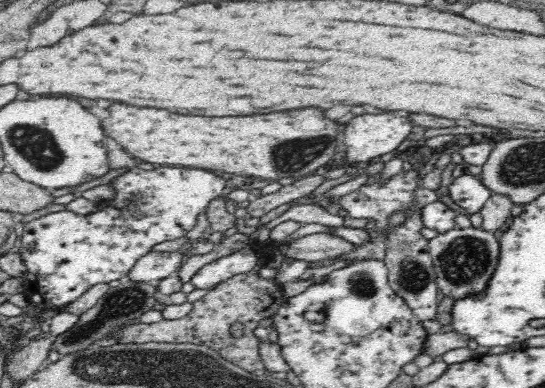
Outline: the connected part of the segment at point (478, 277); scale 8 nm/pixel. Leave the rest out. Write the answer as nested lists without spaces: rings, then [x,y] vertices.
[[[481,228],[453,229],[428,240],[428,251],[436,272],[437,286],[445,296],[465,298],[483,292],[488,278],[493,274],[500,255],[500,241]]]

